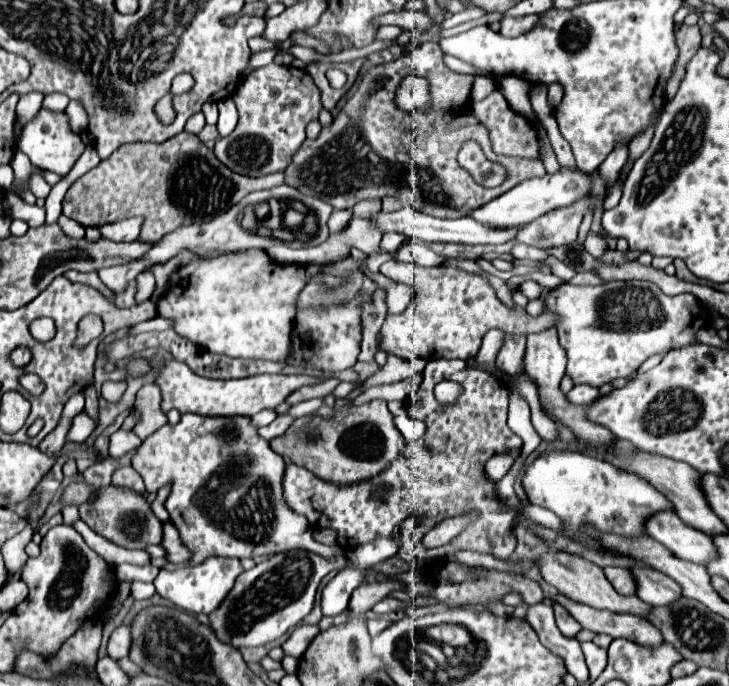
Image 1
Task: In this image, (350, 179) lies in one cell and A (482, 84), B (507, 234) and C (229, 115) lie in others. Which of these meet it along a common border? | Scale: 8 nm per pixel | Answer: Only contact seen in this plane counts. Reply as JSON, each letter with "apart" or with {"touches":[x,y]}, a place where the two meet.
{"A":{"touches":[471,89]},"B":{"touches":[432,215]},"C":"apart"}

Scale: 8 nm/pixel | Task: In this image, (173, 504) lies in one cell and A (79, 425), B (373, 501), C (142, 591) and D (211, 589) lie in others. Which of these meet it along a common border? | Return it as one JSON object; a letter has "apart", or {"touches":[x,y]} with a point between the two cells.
{"A":"apart","B":{"touches":[290,506]},"C":"apart","D":{"touches":[202,562]}}

